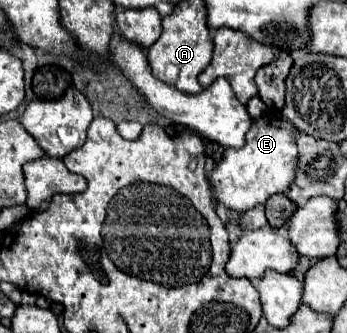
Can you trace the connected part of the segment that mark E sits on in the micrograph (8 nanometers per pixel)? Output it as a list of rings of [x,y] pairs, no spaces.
[[[268,113],[252,123],[246,133],[246,143],[240,149],[226,149],[220,163],[208,173],[208,181],[216,203],[224,203],[230,211],[244,213],[258,203],[266,203],[270,195],[284,193],[294,181],[296,169],[296,143],[294,125],[280,113]]]

